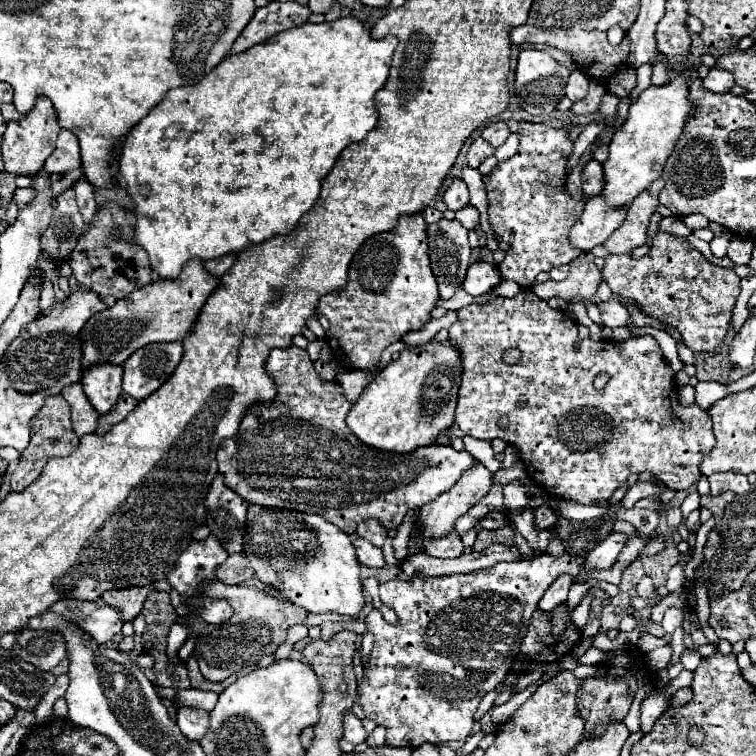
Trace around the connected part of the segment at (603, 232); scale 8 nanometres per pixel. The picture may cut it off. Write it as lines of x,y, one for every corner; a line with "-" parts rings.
593,196
585,202
585,210
581,214
581,218
575,222
575,226
571,228
571,234
569,234
569,242
573,248
579,248
583,252
589,252
593,246
599,246
603,244
619,226
621,222
625,220
625,212
627,208
623,210
613,210
607,206
607,202
601,198
601,196

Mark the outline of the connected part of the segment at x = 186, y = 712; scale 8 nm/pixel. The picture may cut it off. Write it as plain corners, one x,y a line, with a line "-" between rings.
181,708
177,712
177,726
187,738
199,740
199,736
209,728
209,712
203,708

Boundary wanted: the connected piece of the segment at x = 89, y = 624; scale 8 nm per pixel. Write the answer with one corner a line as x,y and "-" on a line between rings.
101,606
101,608
97,608
91,616
87,616
79,626
81,626
97,644
105,644
105,642
109,642
115,634
121,632
123,620
119,618
119,614
117,614
111,606

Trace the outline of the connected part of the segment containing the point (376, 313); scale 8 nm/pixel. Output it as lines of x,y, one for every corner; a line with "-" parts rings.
419,214
403,216
397,228
377,234
369,238
353,256
349,266
349,282
341,292
327,294
321,298
317,312
323,314
331,328
327,330
329,346
333,348
337,362
347,370
363,370
363,372
377,372
381,362
381,352
389,344
401,340
411,330
421,330
431,320
431,310
441,300
437,280
431,270
429,254
427,254
427,224

